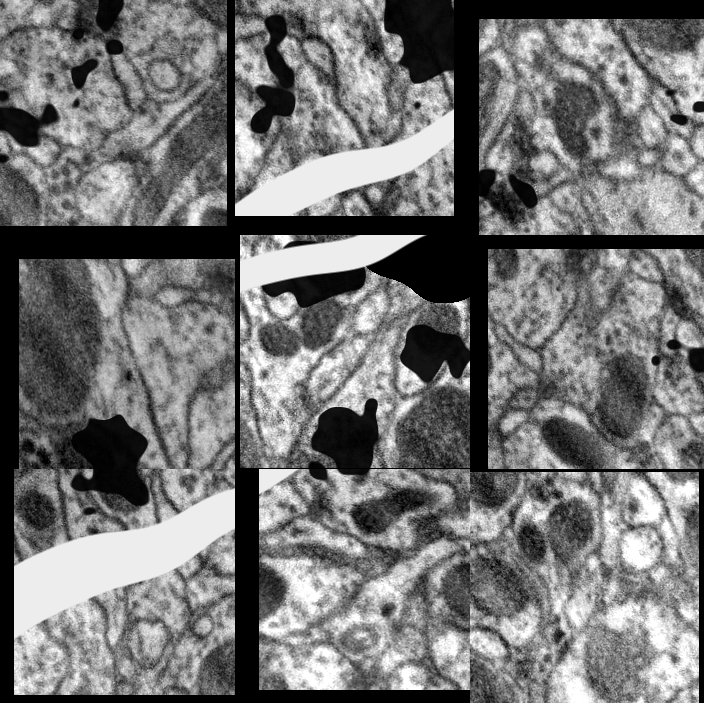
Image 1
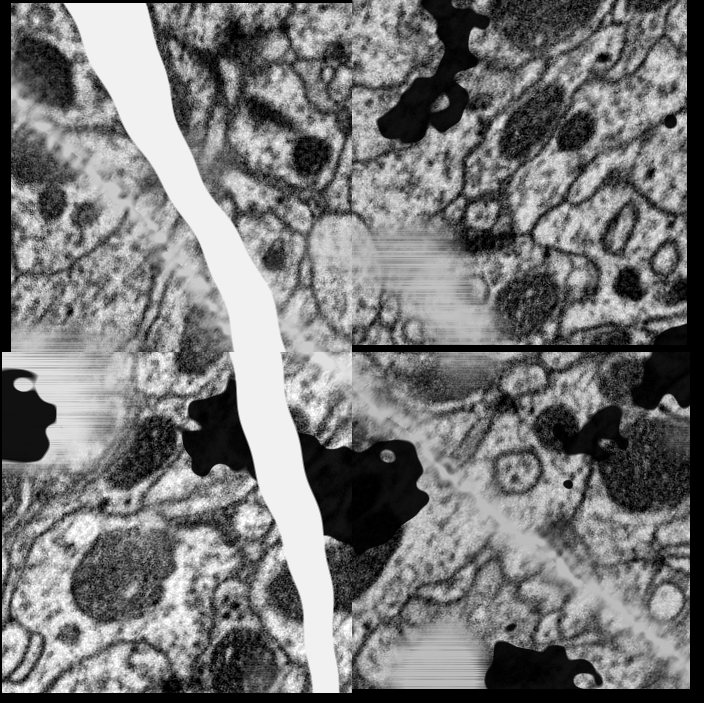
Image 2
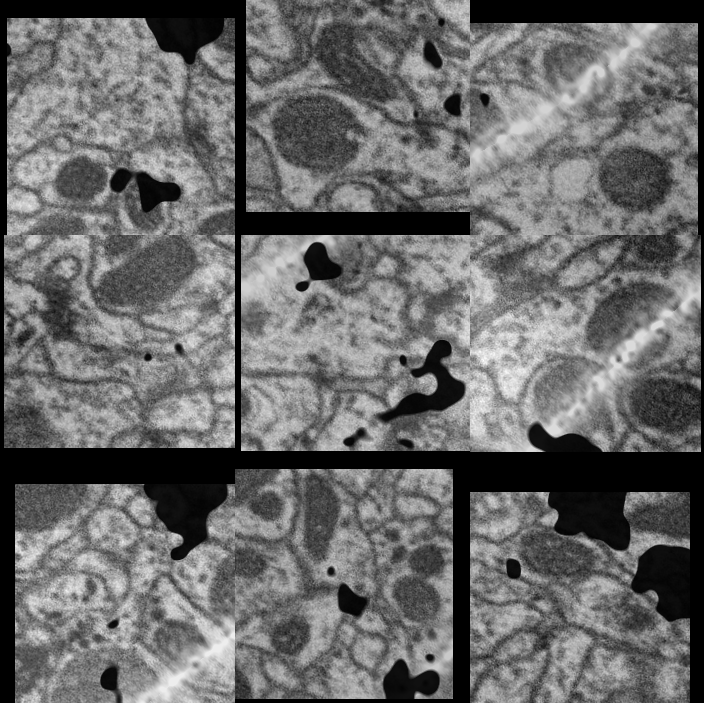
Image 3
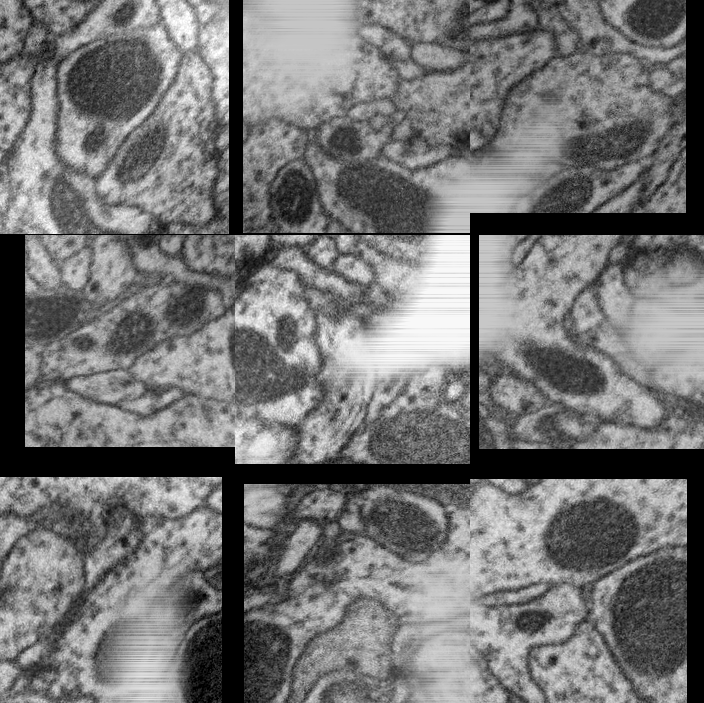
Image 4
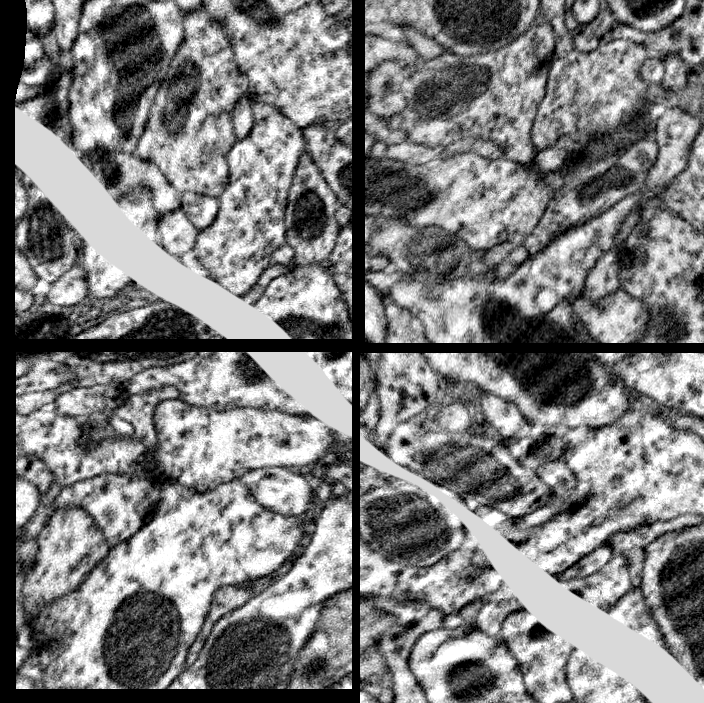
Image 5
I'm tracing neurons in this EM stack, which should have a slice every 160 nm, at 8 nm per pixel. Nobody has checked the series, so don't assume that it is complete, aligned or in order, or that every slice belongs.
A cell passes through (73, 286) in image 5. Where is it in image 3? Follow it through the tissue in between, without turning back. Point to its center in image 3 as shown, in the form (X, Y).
(367, 648)

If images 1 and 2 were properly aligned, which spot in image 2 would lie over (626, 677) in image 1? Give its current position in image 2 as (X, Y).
(108, 592)

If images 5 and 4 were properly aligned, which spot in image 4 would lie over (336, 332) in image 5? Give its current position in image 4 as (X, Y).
(310, 346)

